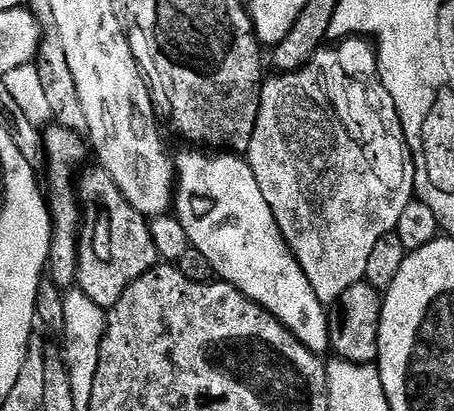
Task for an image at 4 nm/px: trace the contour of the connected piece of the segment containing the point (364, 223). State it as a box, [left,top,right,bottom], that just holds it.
[247,36,415,304]

